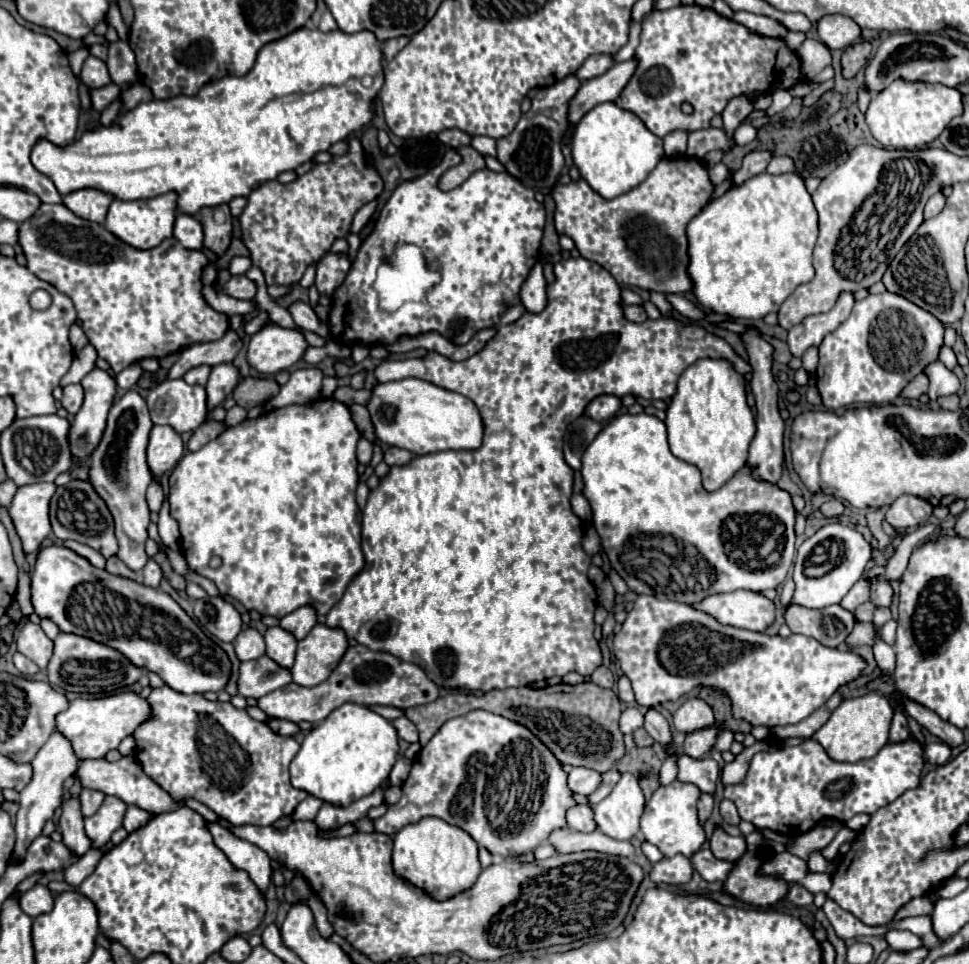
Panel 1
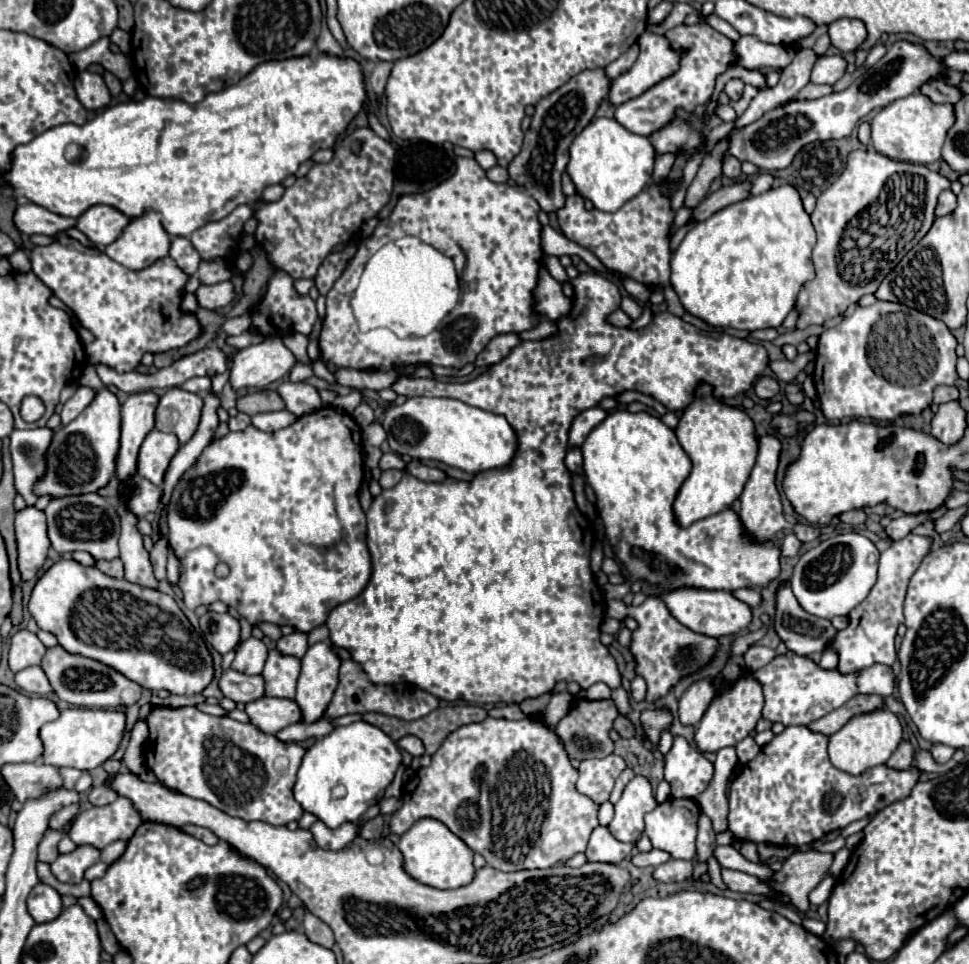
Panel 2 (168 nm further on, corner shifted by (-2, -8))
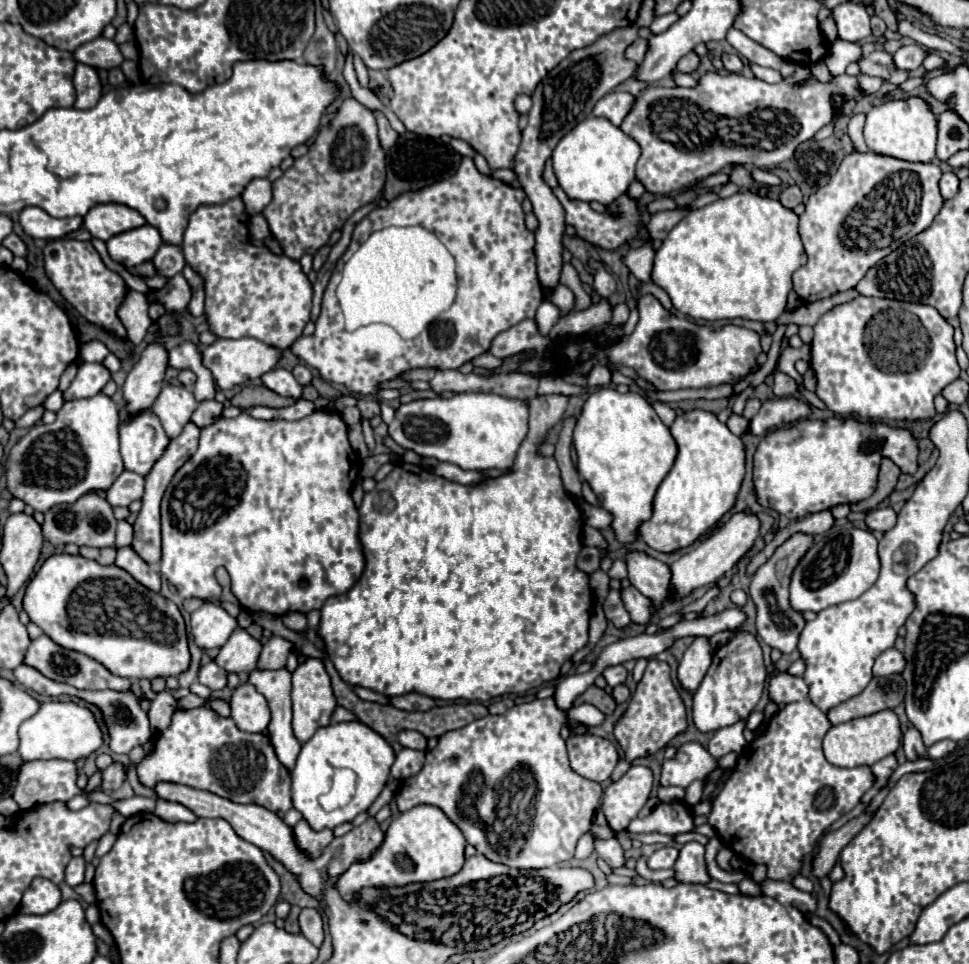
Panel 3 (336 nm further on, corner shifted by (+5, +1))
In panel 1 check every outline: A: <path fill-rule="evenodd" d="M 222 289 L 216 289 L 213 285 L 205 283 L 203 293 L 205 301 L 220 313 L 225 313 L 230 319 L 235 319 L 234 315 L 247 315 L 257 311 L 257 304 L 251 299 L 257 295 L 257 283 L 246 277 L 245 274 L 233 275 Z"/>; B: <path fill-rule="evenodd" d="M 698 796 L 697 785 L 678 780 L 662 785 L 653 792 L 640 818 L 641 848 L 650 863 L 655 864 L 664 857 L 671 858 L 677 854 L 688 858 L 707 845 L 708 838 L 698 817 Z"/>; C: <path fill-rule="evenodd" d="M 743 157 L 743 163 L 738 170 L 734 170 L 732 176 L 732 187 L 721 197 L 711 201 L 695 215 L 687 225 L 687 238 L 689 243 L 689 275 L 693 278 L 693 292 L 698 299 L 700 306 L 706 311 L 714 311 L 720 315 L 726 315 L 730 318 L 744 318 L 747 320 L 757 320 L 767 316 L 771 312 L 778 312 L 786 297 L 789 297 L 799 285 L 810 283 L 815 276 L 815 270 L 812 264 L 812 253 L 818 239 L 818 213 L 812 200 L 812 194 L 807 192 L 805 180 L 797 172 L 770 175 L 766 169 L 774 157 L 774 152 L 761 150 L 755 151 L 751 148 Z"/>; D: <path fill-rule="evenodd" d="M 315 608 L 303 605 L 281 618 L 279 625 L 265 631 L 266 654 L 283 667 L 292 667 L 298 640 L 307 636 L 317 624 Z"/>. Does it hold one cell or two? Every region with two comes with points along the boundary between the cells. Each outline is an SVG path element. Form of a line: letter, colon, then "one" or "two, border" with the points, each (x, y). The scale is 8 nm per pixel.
A: two, border (222, 290), (236, 298), (250, 300)
B: two, border (641, 839), (653, 844), (664, 856)
C: two, border (765, 172), (755, 174), (738, 184), (732, 184)
D: two, border (278, 625), (286, 628), (297, 640)

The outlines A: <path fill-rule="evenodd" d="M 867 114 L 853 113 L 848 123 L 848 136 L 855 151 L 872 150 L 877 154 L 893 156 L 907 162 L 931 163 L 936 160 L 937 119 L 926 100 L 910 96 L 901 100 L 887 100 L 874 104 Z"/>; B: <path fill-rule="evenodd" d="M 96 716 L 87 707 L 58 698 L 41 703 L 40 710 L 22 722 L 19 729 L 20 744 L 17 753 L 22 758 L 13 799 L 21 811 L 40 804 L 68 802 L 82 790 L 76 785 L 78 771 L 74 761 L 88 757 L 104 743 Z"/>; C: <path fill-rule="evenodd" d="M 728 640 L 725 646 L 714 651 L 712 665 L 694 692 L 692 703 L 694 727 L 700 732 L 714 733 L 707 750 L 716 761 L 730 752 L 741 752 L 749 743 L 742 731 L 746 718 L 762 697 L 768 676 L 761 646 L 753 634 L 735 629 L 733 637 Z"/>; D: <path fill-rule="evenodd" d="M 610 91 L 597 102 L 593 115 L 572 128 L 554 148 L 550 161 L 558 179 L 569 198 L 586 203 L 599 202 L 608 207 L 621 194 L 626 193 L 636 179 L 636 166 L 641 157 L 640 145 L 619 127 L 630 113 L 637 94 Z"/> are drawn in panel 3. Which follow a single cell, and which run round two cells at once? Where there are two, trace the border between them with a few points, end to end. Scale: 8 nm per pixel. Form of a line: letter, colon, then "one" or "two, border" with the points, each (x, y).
A: two, border (865, 114), (862, 135), (869, 149)
B: two, border (22, 761), (51, 758), (73, 761)
C: two, border (744, 721), (741, 720), (732, 725), (720, 727), (713, 732)
D: two, border (593, 115), (601, 115), (618, 127)

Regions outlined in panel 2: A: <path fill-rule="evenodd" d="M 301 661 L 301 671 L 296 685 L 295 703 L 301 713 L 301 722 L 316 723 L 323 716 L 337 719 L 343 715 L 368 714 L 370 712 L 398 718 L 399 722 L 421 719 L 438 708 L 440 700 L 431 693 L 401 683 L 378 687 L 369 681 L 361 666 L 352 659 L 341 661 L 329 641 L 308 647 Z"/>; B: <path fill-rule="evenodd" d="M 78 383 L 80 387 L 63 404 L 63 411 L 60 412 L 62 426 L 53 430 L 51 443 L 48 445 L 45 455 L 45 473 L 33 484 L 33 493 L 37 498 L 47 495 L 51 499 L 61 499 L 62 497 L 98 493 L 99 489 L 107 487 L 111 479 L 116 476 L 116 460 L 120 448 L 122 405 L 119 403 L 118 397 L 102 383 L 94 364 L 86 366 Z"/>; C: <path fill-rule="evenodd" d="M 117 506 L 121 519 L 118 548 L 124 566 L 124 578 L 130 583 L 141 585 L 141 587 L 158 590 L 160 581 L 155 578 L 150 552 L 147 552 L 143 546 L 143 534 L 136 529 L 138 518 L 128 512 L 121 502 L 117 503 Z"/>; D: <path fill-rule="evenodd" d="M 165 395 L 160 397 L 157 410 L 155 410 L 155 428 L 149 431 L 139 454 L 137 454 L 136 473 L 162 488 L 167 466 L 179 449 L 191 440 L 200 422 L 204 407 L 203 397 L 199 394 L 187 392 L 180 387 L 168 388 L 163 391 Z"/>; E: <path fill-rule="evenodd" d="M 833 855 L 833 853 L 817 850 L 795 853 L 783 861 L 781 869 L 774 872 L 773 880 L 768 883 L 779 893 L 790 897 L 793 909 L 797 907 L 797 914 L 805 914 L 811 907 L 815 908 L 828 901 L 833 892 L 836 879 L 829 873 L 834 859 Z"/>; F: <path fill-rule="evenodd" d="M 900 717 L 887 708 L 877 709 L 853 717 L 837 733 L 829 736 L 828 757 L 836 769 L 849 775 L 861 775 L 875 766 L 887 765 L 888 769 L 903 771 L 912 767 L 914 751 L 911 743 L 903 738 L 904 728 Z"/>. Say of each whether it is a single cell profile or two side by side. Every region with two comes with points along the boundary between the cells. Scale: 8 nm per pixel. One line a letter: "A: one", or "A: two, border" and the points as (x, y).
A: two, border (342, 661), (337, 671), (338, 683), (326, 707), (325, 715)
B: two, border (80, 386), (90, 386), (95, 391), (94, 399), (72, 420), (62, 426)
C: one
D: two, border (155, 428), (171, 432), (180, 444)
E: two, border (830, 874), (808, 895), (807, 898), (811, 906)
F: two, border (904, 740), (896, 747), (887, 759), (886, 764)

